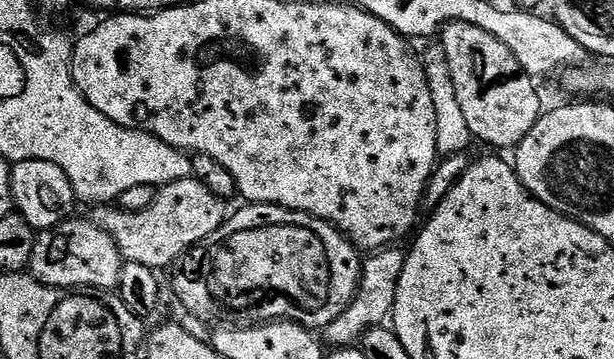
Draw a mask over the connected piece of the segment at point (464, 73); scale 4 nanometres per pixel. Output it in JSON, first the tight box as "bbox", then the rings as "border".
{"bbox":[441,22,544,152],"border":[[[449,22],[442,27],[441,38],[441,57],[446,59],[452,88],[456,88],[456,100],[475,139],[495,146],[498,152],[513,151],[544,113],[542,98],[534,87],[537,86],[535,79],[522,71],[516,56],[500,40],[476,28],[476,24]]]}

